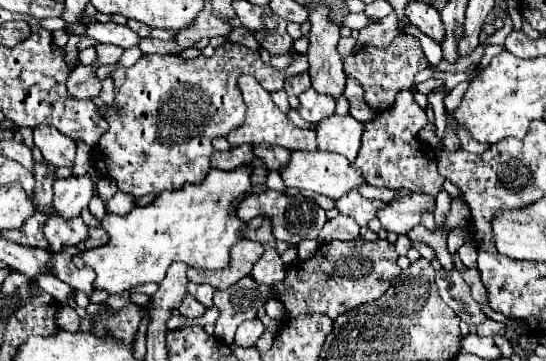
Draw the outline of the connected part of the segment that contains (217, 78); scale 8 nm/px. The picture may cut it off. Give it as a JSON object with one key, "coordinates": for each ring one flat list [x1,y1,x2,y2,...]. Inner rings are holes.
{"coordinates":[[226,44,216,48,212,58,198,56,192,60,186,60,178,54,142,54,142,58,130,66,130,68,118,68,112,78,114,86,118,88,118,94,114,98,114,104,120,108,120,112,104,110,104,118,110,122,110,130,100,138,98,146,92,150,92,160,100,176,114,178,118,188,134,198,146,196,146,194,162,194,166,190,178,190,186,182,202,182,206,176,206,170,210,170,210,158,214,154,212,140,218,136,228,136,232,130,236,130,244,122,244,102,242,96,238,96,238,76,240,74,254,74,258,76,258,82,268,92,278,92,284,88,284,80,296,72,302,72,309,68,306,56,300,54,296,62,284,70,276,72,272,66,266,66,258,52,248,50,240,44]]}

